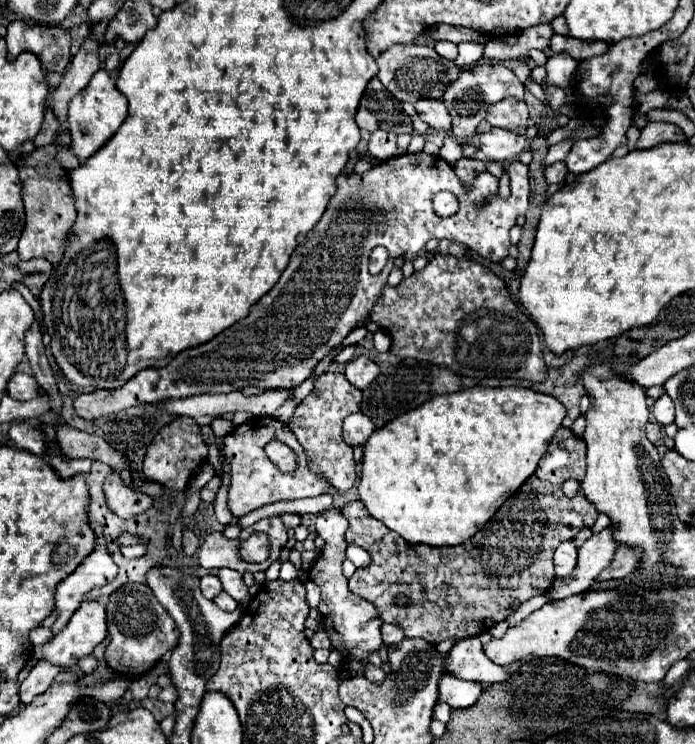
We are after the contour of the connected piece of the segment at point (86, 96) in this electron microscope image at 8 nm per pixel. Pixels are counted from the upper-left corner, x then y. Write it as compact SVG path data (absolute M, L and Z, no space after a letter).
M98 70L92 76L90 84L80 94L76 94L76 98L72 98L70 112L68 112L72 152L76 154L76 158L80 162L86 162L92 154L96 154L118 132L118 128L126 120L126 110L128 110L126 96L122 96L118 92L116 84L112 82L112 78L108 76L106 70Z

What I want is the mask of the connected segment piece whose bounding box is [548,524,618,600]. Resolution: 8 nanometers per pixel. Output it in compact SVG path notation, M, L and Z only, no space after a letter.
M610 524L580 546L578 564L574 572L568 578L564 578L562 584L550 586L550 600L562 600L594 586L596 578L608 566L608 562L612 562L612 554L618 548L618 542L612 538L612 530L616 530L616 526Z

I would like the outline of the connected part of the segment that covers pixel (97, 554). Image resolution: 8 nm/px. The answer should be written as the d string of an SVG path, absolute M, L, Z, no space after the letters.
M94 526L94 532L98 536L96 550L90 556L86 556L82 560L82 564L66 580L62 580L58 584L56 608L54 608L58 618L56 618L54 626L52 626L54 636L68 624L70 616L78 610L78 606L84 600L88 590L112 582L116 578L116 574L118 574L118 566L110 558L108 550L106 550L106 544L102 540L102 528Z

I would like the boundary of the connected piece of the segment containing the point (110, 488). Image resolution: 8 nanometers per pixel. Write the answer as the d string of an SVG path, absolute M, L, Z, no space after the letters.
M112 474L104 482L104 494L110 510L114 510L120 518L132 518L140 512L152 508L152 498L130 488L118 474Z

